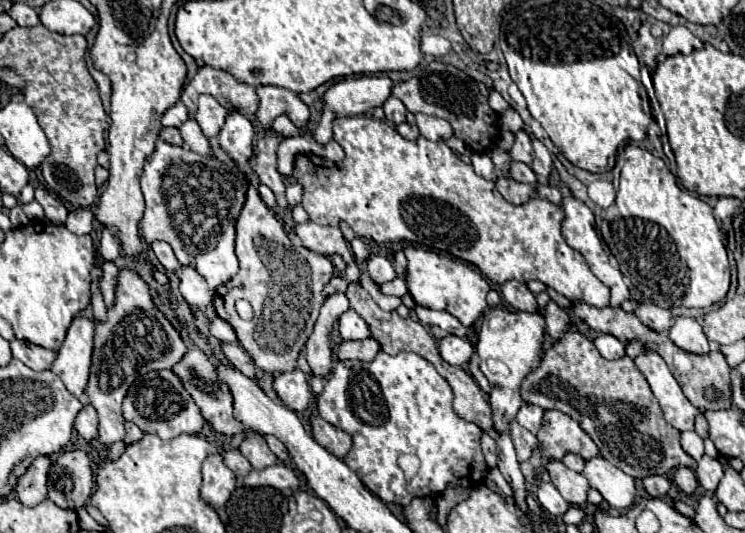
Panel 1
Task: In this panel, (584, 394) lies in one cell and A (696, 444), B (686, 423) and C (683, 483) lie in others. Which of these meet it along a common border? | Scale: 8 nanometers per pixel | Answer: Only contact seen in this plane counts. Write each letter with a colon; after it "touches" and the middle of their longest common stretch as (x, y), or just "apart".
A: touches (684, 451)
B: touches (655, 397)
C: touches (682, 466)

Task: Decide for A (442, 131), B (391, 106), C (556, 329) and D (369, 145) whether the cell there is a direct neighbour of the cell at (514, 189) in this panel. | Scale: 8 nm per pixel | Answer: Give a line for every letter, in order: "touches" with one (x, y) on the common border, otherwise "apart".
A: apart
B: apart
C: apart
D: touches (508, 200)

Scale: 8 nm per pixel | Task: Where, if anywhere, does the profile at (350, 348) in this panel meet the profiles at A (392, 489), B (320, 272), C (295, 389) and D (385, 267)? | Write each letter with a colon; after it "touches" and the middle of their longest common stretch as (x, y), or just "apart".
A: touches (360, 360)
B: apart
C: apart
D: apart

